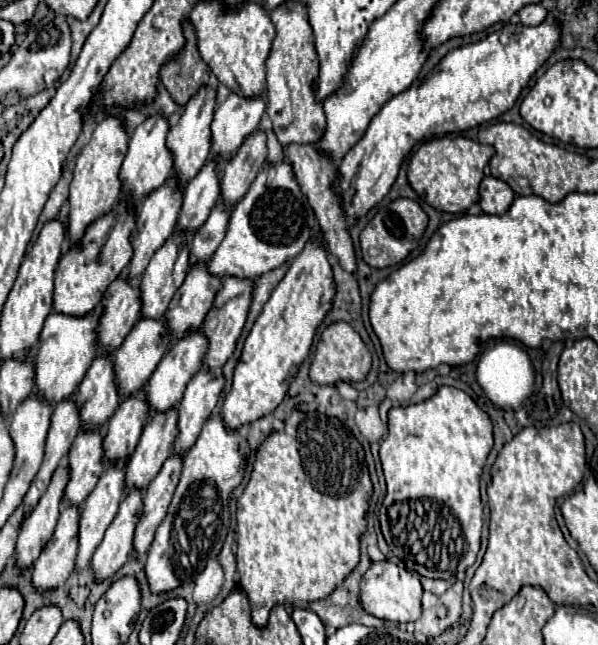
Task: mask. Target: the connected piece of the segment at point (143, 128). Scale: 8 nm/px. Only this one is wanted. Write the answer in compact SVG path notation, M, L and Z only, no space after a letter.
M154 114L148 116L134 132L128 144L128 154L126 160L122 164L122 184L124 190L128 190L132 194L134 204L140 204L140 200L150 194L154 188L162 186L166 182L166 178L172 174L174 170L174 156L170 152L170 148L166 146L166 134L170 130L168 118L164 118L162 114Z

